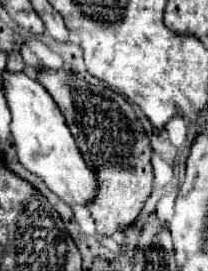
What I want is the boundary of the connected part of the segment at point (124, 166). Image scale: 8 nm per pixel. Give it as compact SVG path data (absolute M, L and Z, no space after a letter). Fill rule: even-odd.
M43 69L37 81L49 91L57 107L65 115L65 123L77 141L77 147L95 177L99 179L99 191L89 203L91 217L95 221L97 233L113 235L129 227L141 213L153 185L151 167L151 145L149 137L139 131L139 123L131 105L109 87L89 85L77 75L67 75L65 71Z

